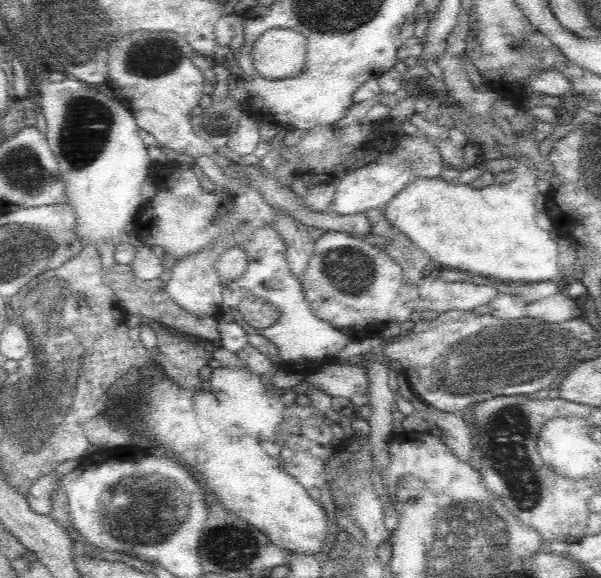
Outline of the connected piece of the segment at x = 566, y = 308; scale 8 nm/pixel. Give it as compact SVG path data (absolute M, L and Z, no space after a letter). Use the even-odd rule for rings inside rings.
M565 291L555 292L553 296L547 296L547 298L541 298L541 300L533 300L533 302L527 302L527 304L525 304L525 314L531 318L539 318L539 320L543 320L543 322L557 322L557 324L561 324L561 322L565 322L565 320L573 320L573 318L577 318L577 316L579 316L579 307L577 307L577 303L575 303L575 300L573 300L571 297L567 296L567 294L561 294L561 292Z

